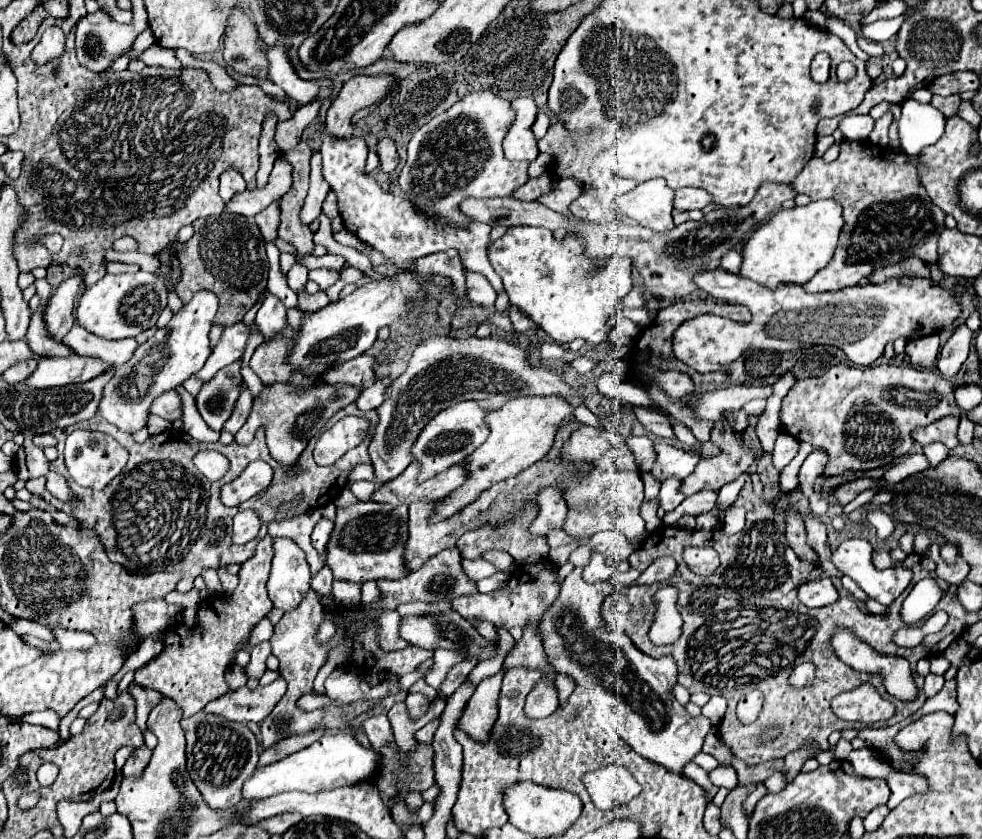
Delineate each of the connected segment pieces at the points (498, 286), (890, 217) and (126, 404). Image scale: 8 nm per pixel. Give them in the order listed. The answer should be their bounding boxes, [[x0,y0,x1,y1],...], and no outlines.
[[319,130,505,294],[795,142,945,292],[99,290,219,430]]

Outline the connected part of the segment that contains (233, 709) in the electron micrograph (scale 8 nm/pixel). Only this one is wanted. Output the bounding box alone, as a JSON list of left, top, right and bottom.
[203,678,287,722]

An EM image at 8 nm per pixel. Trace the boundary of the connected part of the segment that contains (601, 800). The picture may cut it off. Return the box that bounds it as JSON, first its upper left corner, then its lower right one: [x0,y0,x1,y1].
[583,762,639,810]

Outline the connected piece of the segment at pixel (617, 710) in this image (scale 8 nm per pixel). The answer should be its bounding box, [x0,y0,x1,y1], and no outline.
[541,568,713,774]

